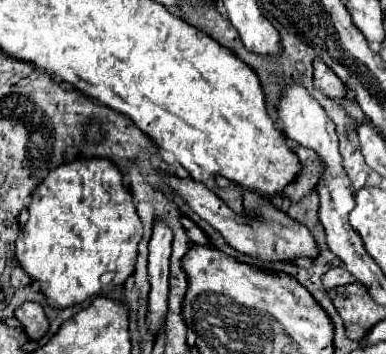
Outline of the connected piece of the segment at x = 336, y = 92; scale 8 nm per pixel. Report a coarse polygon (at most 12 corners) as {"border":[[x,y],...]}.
{"border":[[314,58],[314,88],[328,98],[344,98],[346,86]]}

